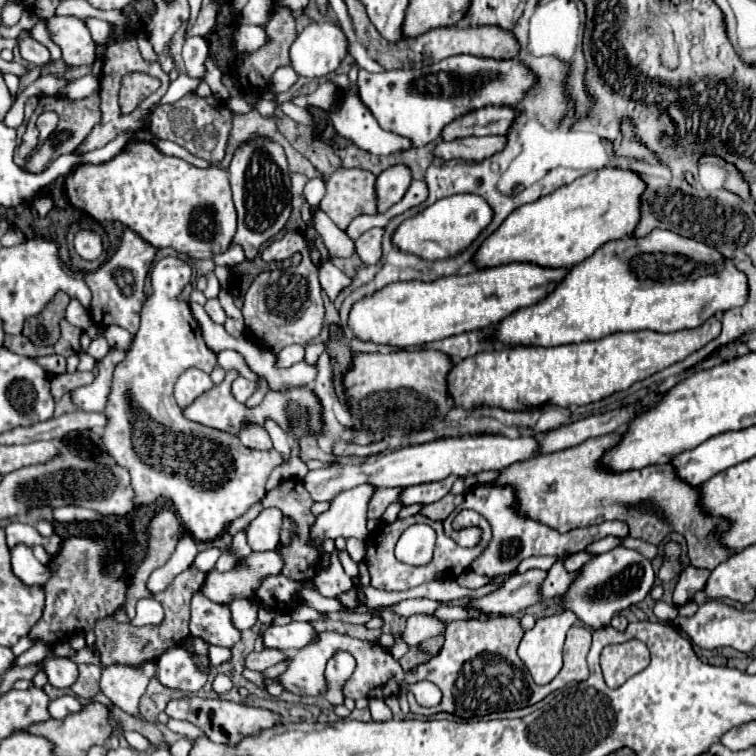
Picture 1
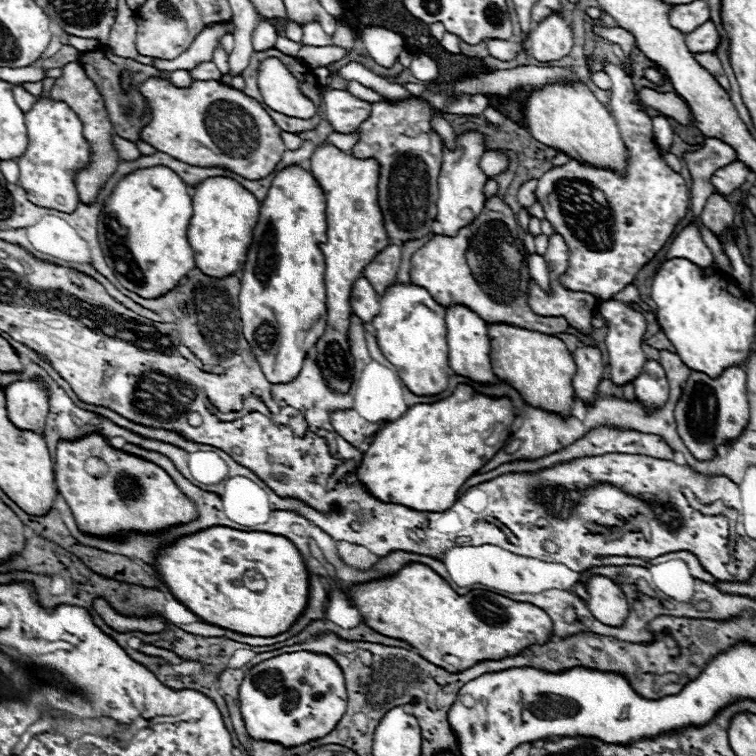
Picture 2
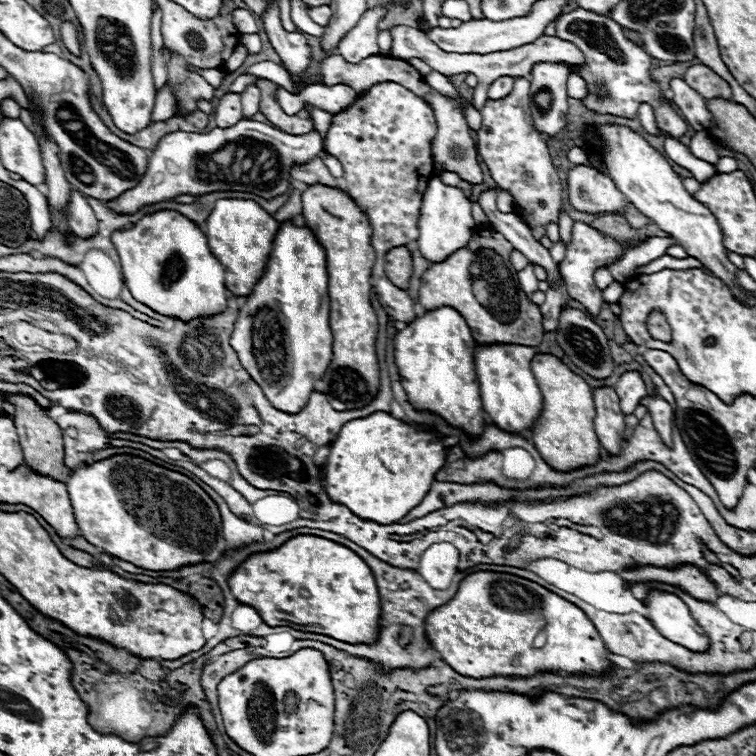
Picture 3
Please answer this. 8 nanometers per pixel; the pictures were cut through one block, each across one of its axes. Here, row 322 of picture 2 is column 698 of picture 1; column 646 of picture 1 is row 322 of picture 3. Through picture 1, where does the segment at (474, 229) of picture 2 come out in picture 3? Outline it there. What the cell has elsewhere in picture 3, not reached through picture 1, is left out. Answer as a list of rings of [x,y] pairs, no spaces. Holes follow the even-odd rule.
[[[484,226],[478,228],[470,240],[468,246],[456,250],[450,254],[446,260],[430,264],[430,268],[420,276],[420,296],[418,302],[426,308],[440,308],[440,306],[450,306],[456,308],[466,324],[470,326],[470,332],[476,342],[480,344],[522,344],[522,346],[538,346],[544,336],[542,328],[542,318],[540,318],[540,308],[532,304],[522,288],[518,286],[518,272],[510,264],[510,252],[512,244],[496,230]]]

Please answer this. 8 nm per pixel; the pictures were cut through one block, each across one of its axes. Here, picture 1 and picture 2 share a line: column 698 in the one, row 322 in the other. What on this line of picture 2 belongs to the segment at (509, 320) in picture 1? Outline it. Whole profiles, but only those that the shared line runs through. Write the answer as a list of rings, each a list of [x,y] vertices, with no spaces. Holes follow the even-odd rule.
[[[286,166],[280,170],[260,204],[258,224],[252,232],[252,244],[248,250],[246,264],[242,268],[240,288],[240,318],[242,334],[252,346],[254,356],[260,362],[264,376],[272,384],[286,384],[294,380],[304,364],[308,350],[324,334],[326,328],[326,290],[324,290],[324,254],[322,244],[326,242],[326,198],[310,170],[300,166]]]

